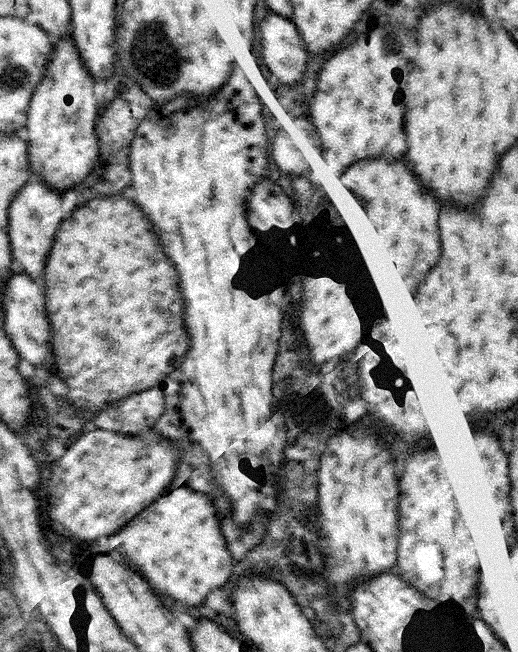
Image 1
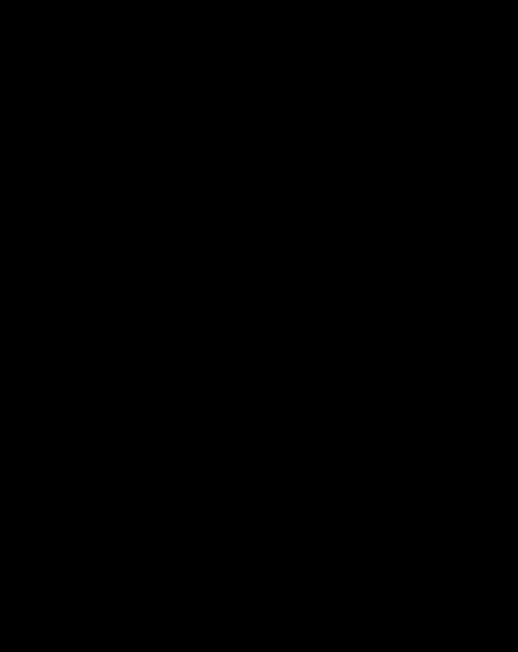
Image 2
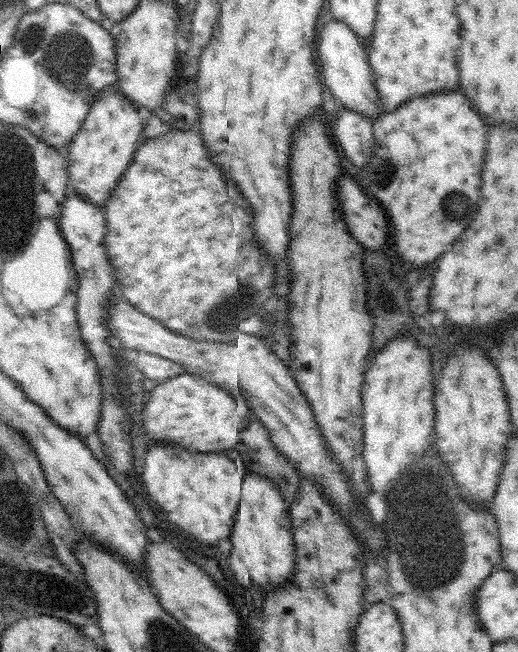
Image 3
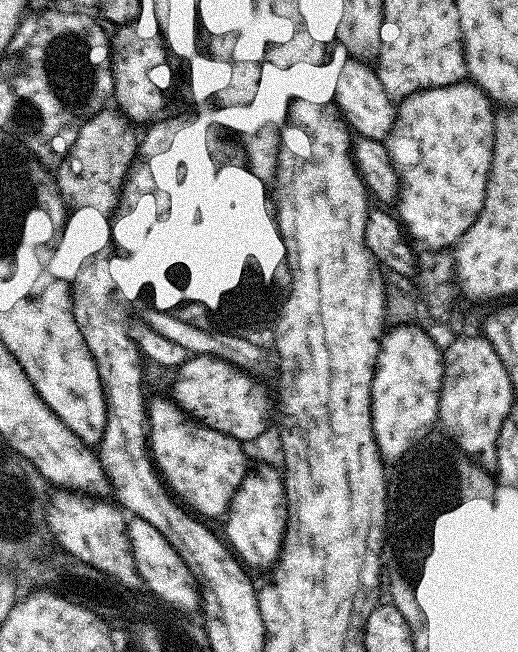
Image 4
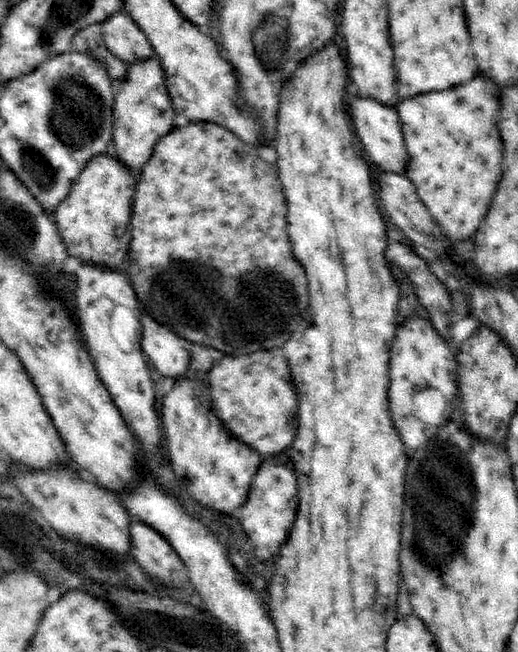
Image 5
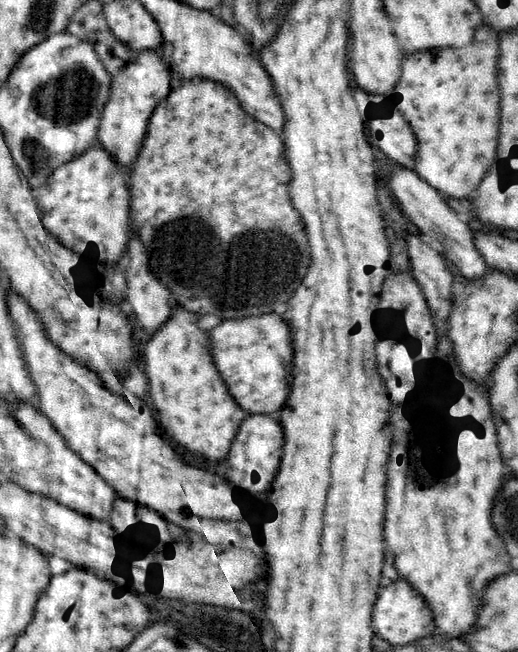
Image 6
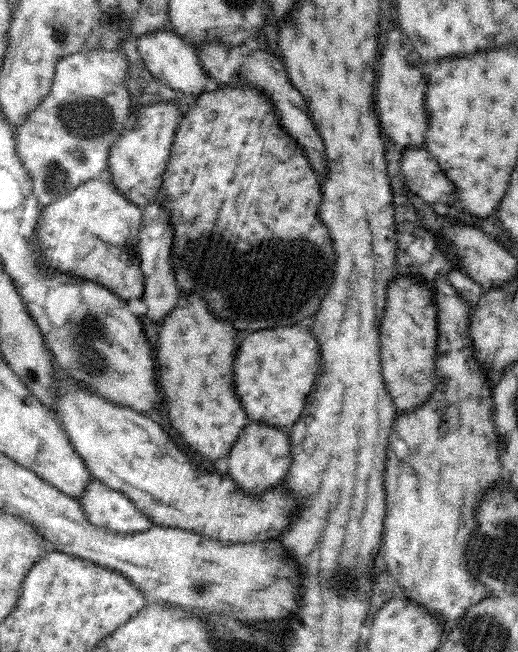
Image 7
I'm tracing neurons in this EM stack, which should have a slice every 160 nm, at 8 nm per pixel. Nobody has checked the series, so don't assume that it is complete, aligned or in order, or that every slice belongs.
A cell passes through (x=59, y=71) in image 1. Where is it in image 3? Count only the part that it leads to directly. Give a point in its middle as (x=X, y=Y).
(x=109, y=141)

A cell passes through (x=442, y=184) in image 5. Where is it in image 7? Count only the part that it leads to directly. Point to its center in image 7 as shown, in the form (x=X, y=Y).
(x=478, y=107)

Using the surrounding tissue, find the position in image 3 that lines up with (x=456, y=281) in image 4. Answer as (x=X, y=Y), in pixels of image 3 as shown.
(x=455, y=273)

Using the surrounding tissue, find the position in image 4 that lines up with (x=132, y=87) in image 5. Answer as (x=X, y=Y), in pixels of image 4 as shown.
(x=130, y=65)

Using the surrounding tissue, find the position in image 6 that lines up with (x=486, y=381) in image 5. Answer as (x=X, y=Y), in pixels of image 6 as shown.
(x=472, y=358)

